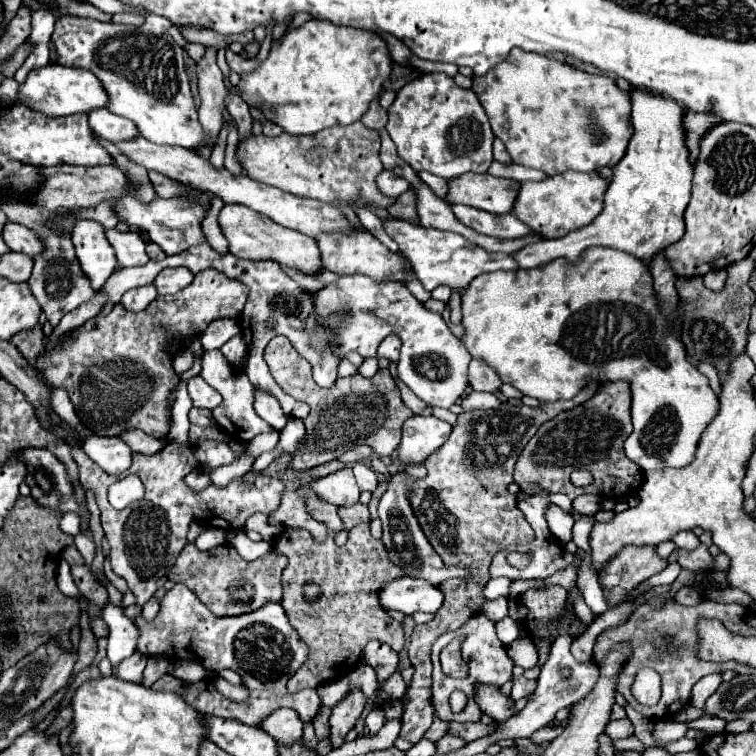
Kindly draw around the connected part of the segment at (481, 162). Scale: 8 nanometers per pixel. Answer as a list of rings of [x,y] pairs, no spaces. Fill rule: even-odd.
[[[424,73],[418,79],[412,79],[398,91],[394,103],[388,109],[388,115],[390,115],[390,121],[386,125],[386,131],[390,139],[396,143],[398,155],[414,171],[428,171],[444,179],[454,179],[468,171],[472,173],[488,171],[492,163],[492,139],[494,139],[488,115],[484,107],[480,105],[476,93],[472,89],[458,87],[452,77],[444,73]]]

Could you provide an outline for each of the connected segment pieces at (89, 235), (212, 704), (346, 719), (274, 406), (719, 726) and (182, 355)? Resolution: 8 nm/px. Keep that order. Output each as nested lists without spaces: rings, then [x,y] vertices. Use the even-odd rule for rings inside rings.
[[[78,219],[72,241],[86,277],[90,277],[94,289],[100,289],[106,283],[106,277],[116,269],[114,247],[106,239],[104,227],[94,219]]]
[[[176,583],[170,591],[166,591],[160,613],[150,621],[142,623],[142,617],[136,617],[134,623],[140,627],[140,641],[138,643],[160,643],[160,653],[166,657],[174,655],[184,661],[196,661],[204,663],[206,667],[218,667],[218,669],[232,669],[240,673],[244,679],[244,685],[250,691],[248,703],[232,703],[230,699],[224,699],[212,685],[210,679],[198,681],[198,683],[184,683],[176,677],[164,675],[160,677],[152,689],[154,691],[172,691],[180,695],[190,707],[198,709],[200,713],[224,717],[224,719],[238,719],[246,725],[258,727],[262,717],[272,713],[278,707],[290,707],[294,709],[302,721],[312,721],[312,717],[320,709],[320,697],[314,689],[288,693],[286,681],[290,675],[304,665],[308,659],[306,643],[300,641],[296,629],[288,623],[288,617],[280,603],[266,603],[260,609],[236,617],[216,617],[212,615],[194,593],[182,585]]]
[[[352,691],[344,701],[340,701],[330,715],[330,745],[332,749],[344,743],[344,737],[350,729],[354,729],[356,719],[360,717],[366,705],[366,697],[360,691]]]
[[[256,391],[256,401],[254,401],[254,409],[256,413],[268,421],[270,425],[274,425],[276,431],[282,431],[284,425],[286,425],[286,417],[278,405],[278,401],[274,397],[270,397],[268,393],[262,393],[262,391]]]
[[[704,715],[704,717],[696,719],[696,721],[690,721],[688,727],[692,727],[692,729],[700,729],[700,731],[712,735],[712,733],[720,733],[720,731],[724,731],[724,725],[726,725],[726,721],[722,721],[722,719],[718,719],[718,717],[706,717],[706,715]]]
[[[182,349],[182,351],[174,357],[172,367],[174,367],[174,371],[180,375],[180,373],[188,371],[188,369],[192,367],[192,363],[194,363],[194,355],[192,355],[188,349]]]

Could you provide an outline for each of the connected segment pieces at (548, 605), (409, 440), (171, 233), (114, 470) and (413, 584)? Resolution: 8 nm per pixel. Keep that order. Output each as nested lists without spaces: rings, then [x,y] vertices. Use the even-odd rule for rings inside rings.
[[[548,585],[544,589],[528,589],[522,593],[520,601],[528,609],[524,631],[536,643],[538,667],[542,667],[550,653],[550,625],[566,605],[568,593],[560,585]]]
[[[412,415],[402,425],[400,459],[404,463],[424,463],[450,437],[450,429],[452,425],[434,415]]]
[[[124,195],[114,201],[112,211],[118,217],[118,221],[134,225],[138,229],[146,229],[150,235],[150,241],[158,243],[168,255],[176,255],[194,245],[204,243],[200,223],[206,213],[204,213],[202,205],[198,205],[198,203],[184,201],[184,199],[154,199],[150,203],[144,203],[140,199],[136,199],[134,195]]]
[[[90,435],[82,445],[84,453],[98,463],[108,475],[120,475],[130,467],[132,449],[118,437],[98,437]]]
[[[396,577],[384,583],[376,597],[384,611],[402,611],[404,615],[414,615],[418,611],[436,613],[444,601],[436,585],[412,577]]]

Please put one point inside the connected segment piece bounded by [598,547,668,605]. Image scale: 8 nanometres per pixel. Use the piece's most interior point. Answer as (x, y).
(635, 564)

